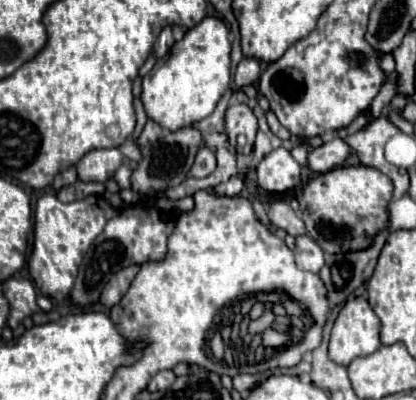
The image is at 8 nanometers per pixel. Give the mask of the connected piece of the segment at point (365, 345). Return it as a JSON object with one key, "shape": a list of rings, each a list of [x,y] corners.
{"shape":[[[365,296],[347,300],[331,332],[329,358],[347,366],[353,358],[373,354],[381,346],[379,330],[381,322]]]}

